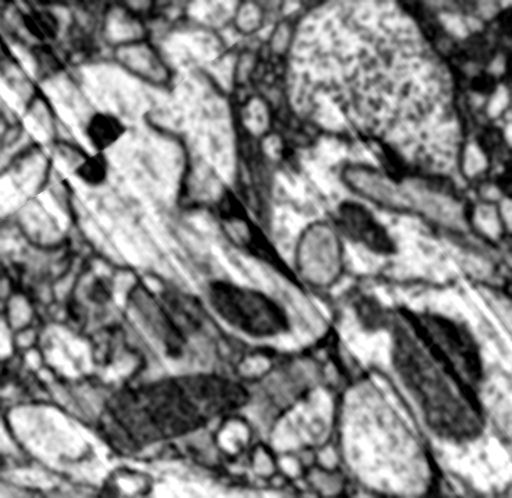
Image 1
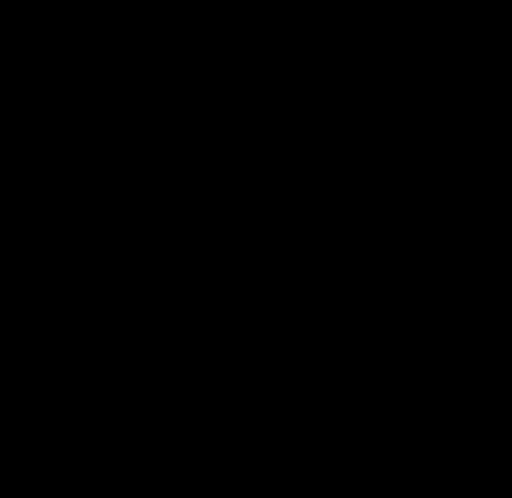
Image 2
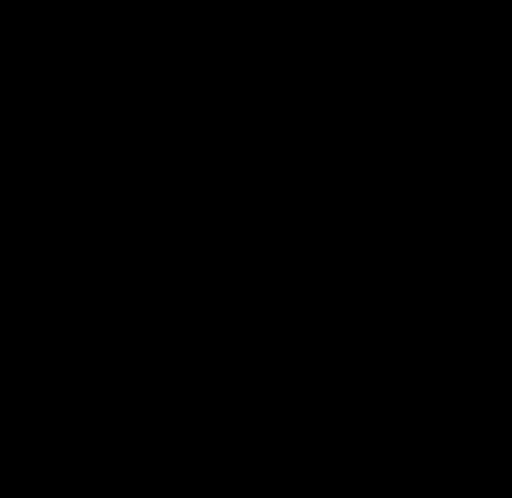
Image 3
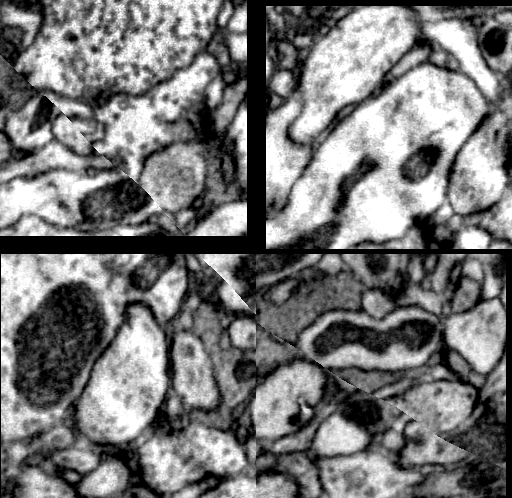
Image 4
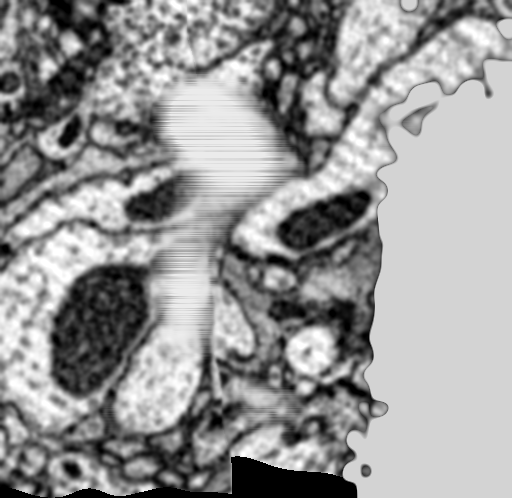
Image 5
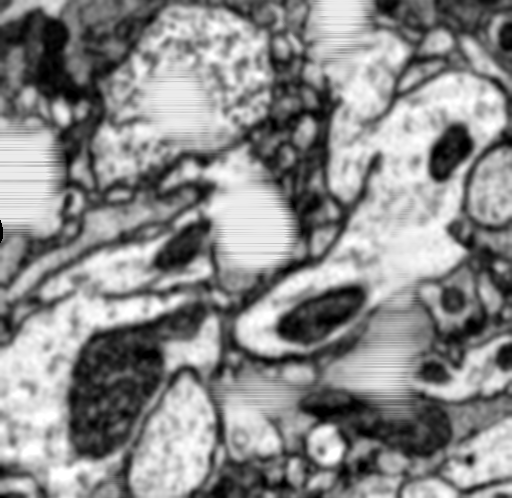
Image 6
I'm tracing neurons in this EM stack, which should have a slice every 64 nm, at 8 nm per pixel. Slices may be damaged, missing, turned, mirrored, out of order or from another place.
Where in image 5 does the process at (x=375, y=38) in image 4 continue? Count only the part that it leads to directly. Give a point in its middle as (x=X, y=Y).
(x=384, y=24)

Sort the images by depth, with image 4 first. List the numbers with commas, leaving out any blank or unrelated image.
4, 5, 6, 1

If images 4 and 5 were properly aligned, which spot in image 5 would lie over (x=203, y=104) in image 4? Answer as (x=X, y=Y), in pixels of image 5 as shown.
(x=261, y=83)

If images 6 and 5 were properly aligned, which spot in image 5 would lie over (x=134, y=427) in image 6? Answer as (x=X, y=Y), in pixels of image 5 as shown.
(x=122, y=364)

